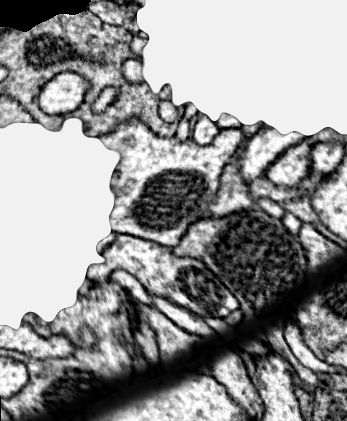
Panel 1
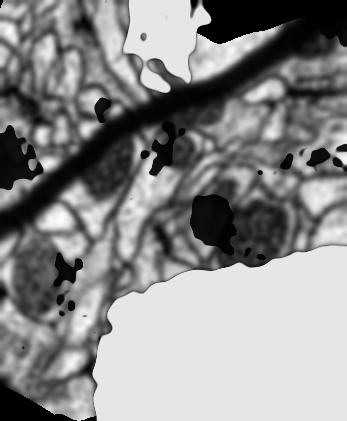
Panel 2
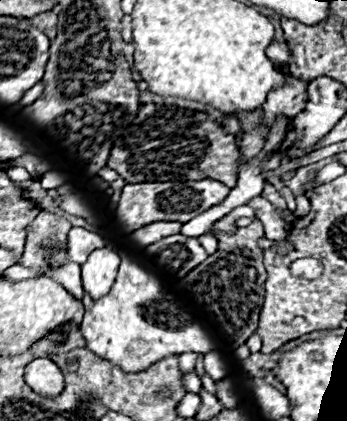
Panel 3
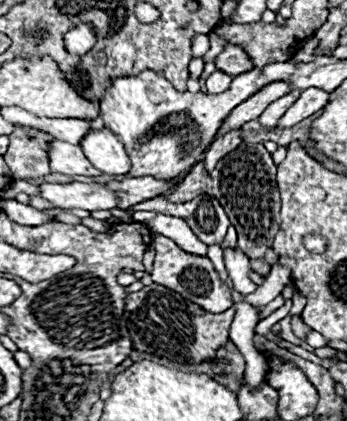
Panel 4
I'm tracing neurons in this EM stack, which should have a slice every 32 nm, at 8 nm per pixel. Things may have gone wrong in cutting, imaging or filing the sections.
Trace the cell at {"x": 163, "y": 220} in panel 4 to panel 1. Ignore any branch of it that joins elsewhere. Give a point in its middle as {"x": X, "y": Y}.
{"x": 191, "y": 323}

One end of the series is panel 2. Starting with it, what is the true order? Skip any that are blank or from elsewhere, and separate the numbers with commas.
2, 1, 3, 4

